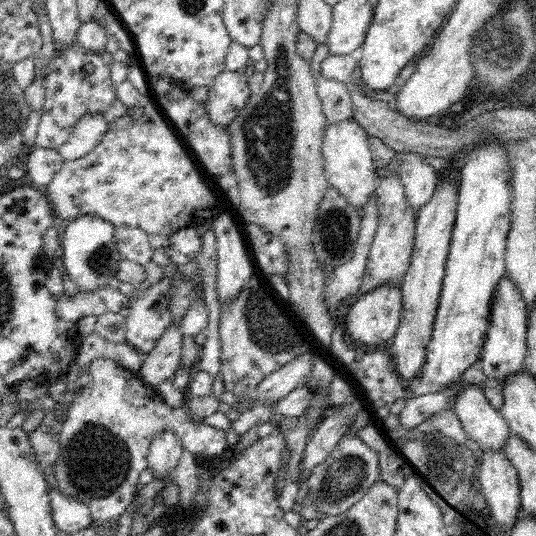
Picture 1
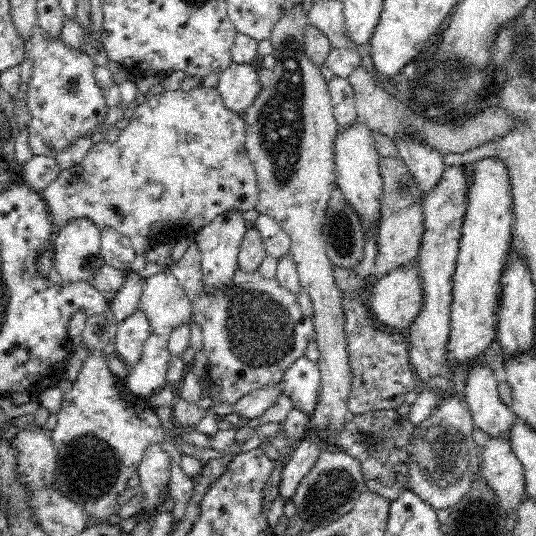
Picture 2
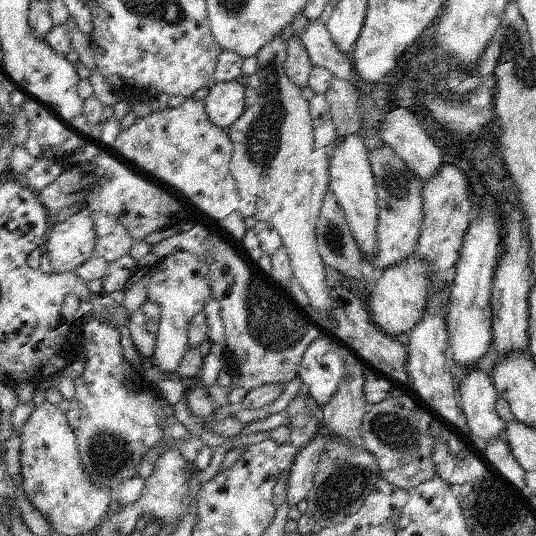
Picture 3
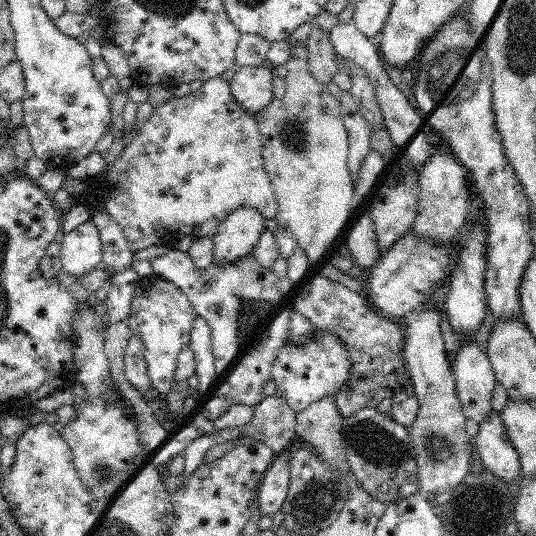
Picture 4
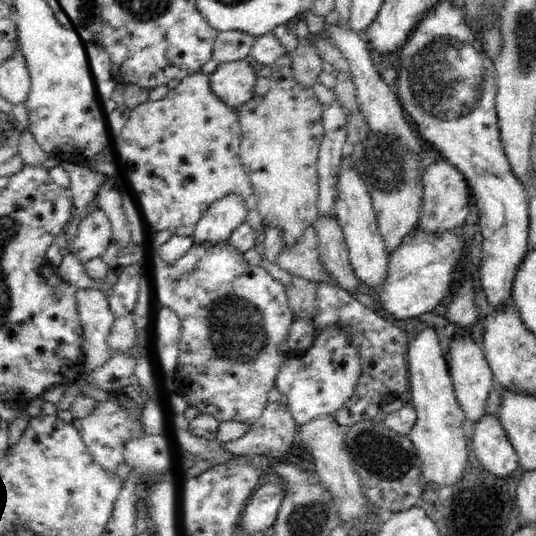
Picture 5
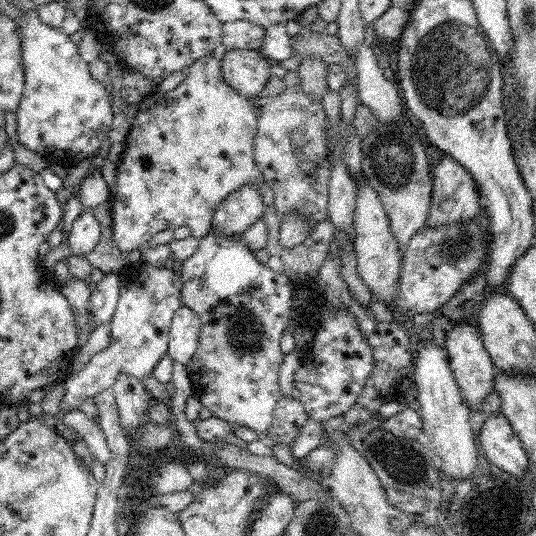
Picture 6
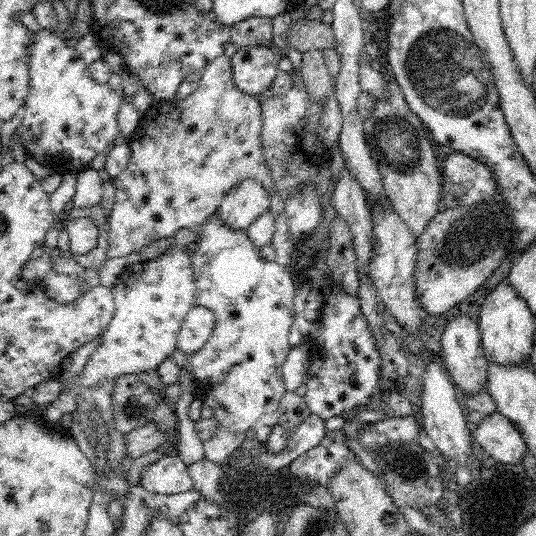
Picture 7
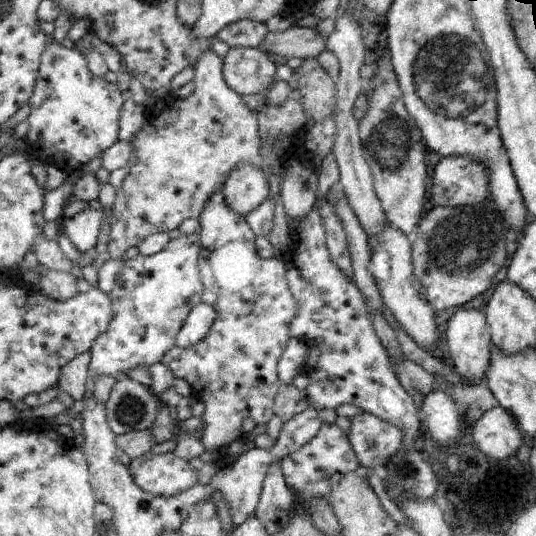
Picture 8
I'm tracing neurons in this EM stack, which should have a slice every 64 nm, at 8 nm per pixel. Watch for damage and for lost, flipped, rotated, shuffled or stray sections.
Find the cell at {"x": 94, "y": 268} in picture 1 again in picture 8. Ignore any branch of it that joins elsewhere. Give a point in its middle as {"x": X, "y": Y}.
{"x": 84, "y": 228}

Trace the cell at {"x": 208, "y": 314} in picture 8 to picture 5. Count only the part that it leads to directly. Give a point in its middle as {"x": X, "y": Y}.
{"x": 167, "y": 336}

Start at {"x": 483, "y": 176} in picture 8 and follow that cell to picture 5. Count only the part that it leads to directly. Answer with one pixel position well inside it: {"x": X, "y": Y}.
{"x": 445, "y": 191}

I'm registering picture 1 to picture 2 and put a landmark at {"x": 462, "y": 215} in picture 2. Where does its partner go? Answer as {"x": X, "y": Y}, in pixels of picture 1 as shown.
{"x": 453, "y": 221}

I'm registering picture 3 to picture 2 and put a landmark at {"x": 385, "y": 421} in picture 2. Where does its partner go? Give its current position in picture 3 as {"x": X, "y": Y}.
{"x": 404, "y": 407}

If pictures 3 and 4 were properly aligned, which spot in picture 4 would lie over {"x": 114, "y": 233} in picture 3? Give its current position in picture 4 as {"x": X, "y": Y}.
{"x": 120, "y": 244}

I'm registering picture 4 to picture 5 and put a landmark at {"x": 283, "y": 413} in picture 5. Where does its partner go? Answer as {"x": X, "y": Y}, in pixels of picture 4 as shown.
{"x": 283, "y": 402}

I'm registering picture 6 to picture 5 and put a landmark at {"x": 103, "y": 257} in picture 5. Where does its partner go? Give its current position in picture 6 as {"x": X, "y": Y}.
{"x": 91, "y": 259}

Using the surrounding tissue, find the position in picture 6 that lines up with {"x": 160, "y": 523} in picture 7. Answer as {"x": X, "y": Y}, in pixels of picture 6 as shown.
{"x": 160, "y": 527}

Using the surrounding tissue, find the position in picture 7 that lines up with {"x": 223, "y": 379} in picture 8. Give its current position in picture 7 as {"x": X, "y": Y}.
{"x": 227, "y": 382}

